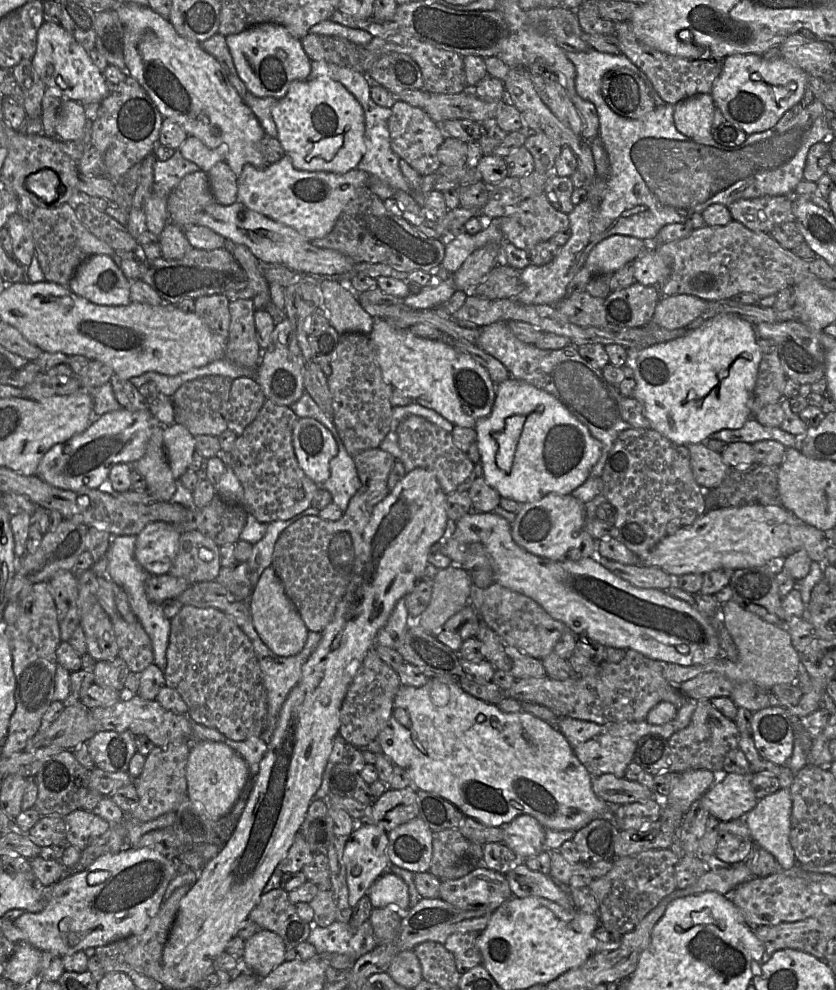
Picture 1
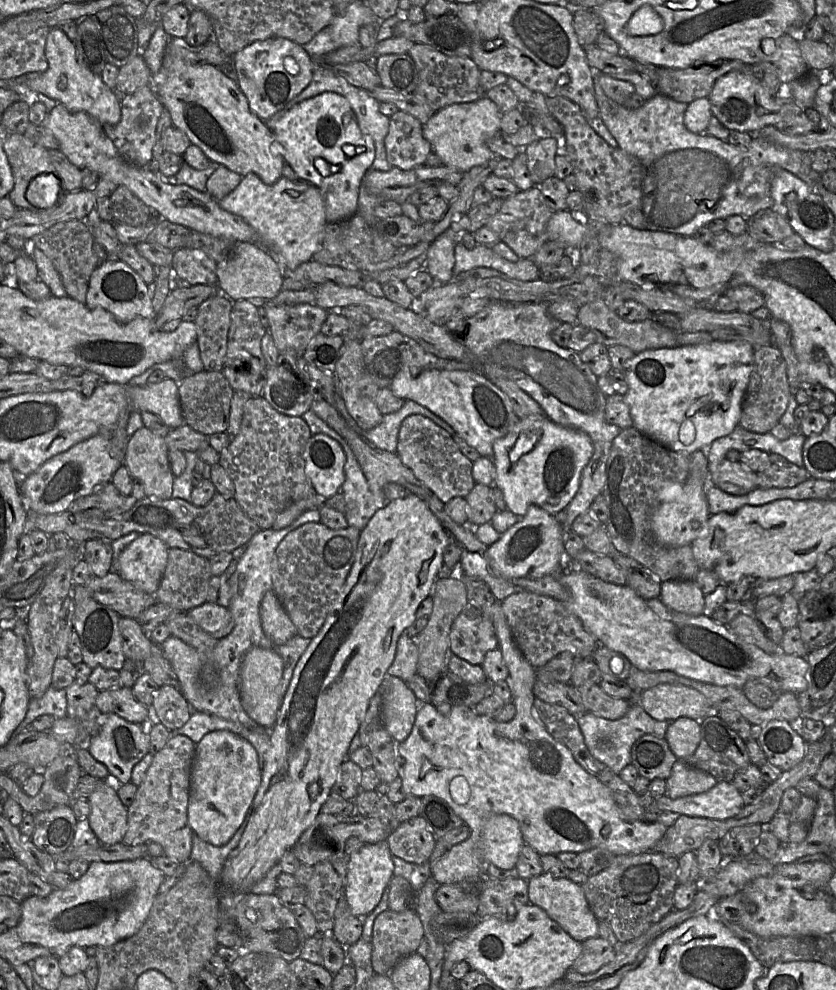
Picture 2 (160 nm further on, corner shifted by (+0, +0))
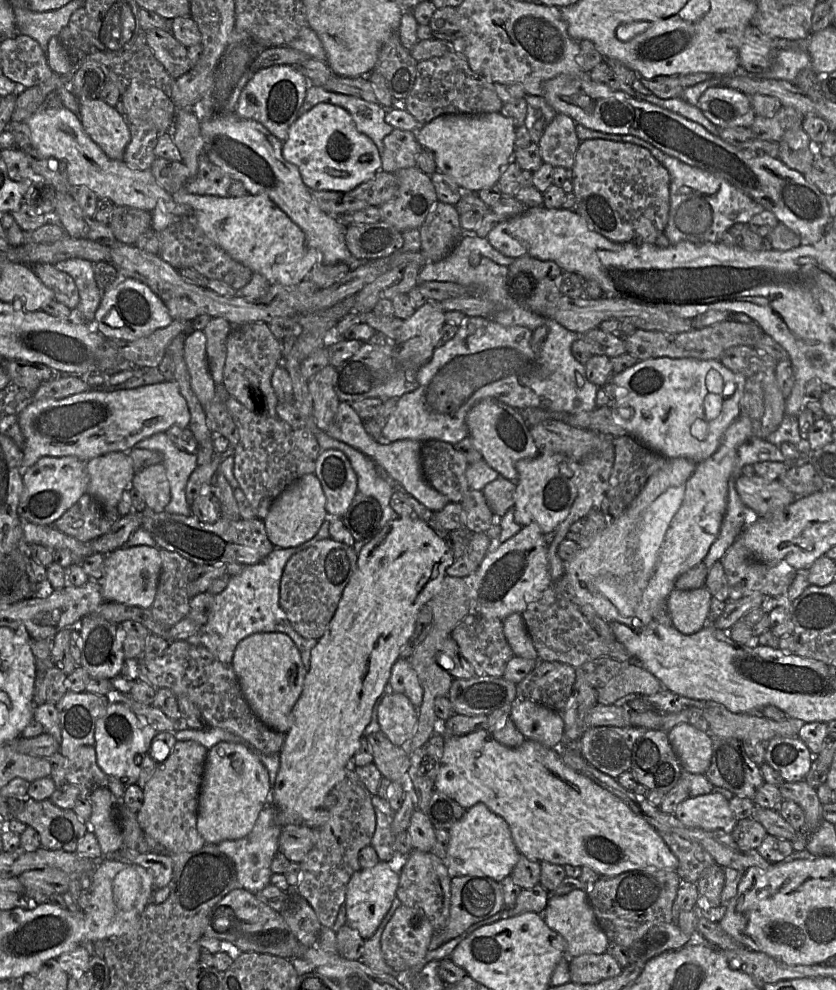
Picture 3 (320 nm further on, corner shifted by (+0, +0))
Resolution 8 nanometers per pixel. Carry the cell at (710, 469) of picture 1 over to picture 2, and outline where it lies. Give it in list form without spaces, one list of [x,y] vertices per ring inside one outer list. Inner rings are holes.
[[[727,458],[711,473],[711,478],[715,486],[732,495],[744,495],[757,488],[757,473]]]

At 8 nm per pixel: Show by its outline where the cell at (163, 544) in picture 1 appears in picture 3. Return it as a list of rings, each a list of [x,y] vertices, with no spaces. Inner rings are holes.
[[[138,545],[118,548],[106,555],[104,573],[99,581],[105,602],[150,609],[157,593],[162,567],[160,549]]]

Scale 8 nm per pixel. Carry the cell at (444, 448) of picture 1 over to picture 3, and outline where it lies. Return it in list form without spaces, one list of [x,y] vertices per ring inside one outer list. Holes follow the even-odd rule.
[[[439,441],[423,442],[420,453],[425,480],[450,502],[460,502],[470,490],[466,477],[469,464],[453,445]]]

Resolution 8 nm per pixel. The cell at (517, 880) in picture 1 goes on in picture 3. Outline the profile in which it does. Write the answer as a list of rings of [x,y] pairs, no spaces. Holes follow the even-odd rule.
[[[583,889],[573,890],[565,895],[549,896],[548,904],[542,917],[551,929],[558,932],[565,939],[567,957],[606,952],[609,939],[598,924],[589,903],[588,894]]]

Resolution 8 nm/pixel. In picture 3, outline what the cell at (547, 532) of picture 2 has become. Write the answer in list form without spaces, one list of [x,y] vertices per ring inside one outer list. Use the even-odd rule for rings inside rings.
[[[536,522],[523,526],[516,535],[501,543],[494,552],[488,553],[478,569],[467,580],[470,613],[500,620],[513,613],[522,614],[531,602],[539,599],[552,585],[545,534],[540,526]]]

